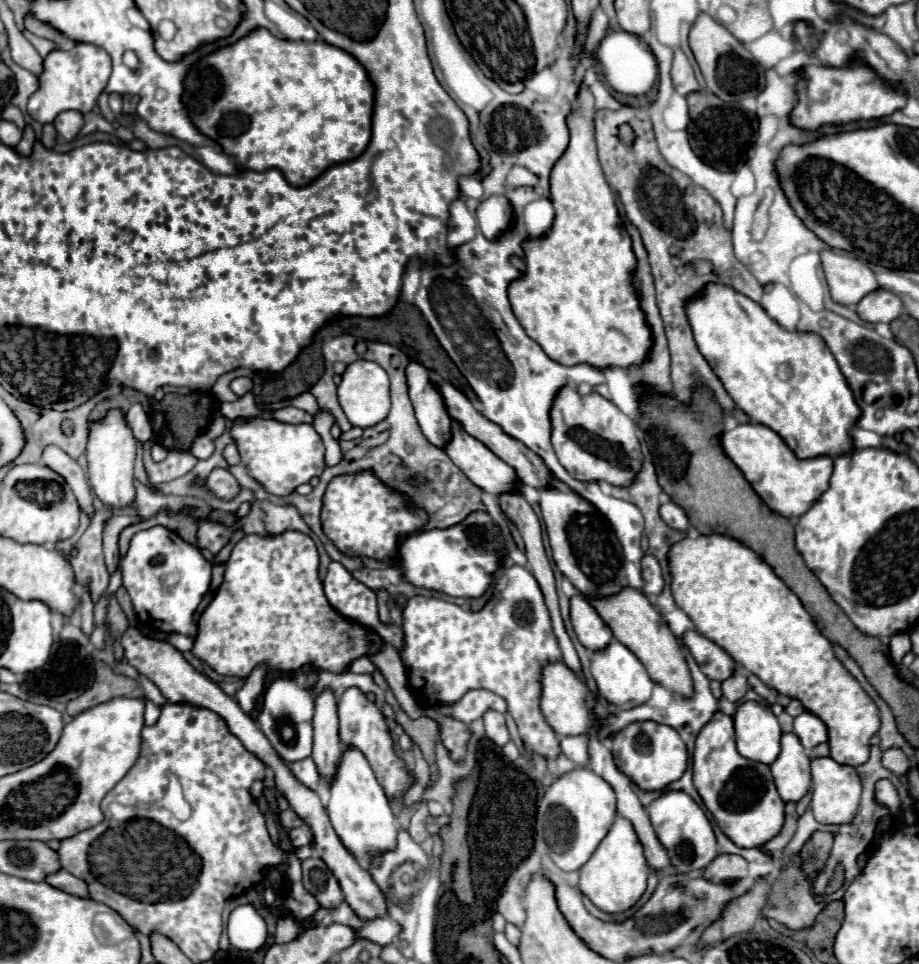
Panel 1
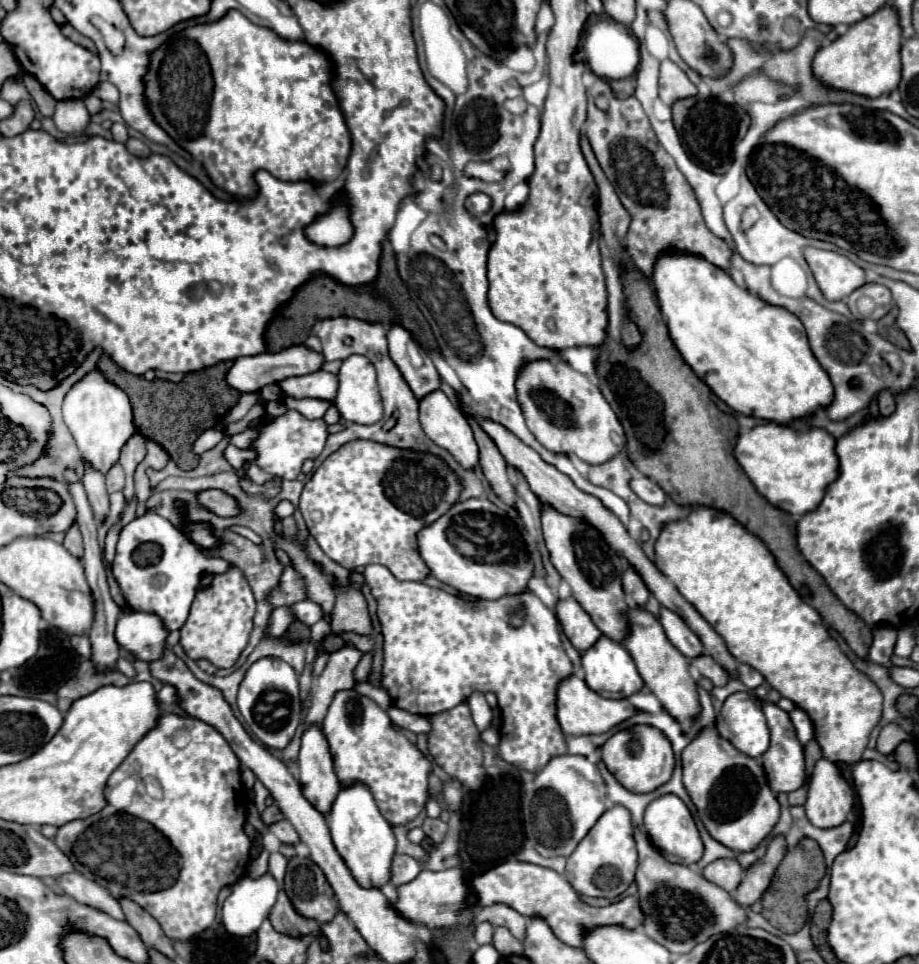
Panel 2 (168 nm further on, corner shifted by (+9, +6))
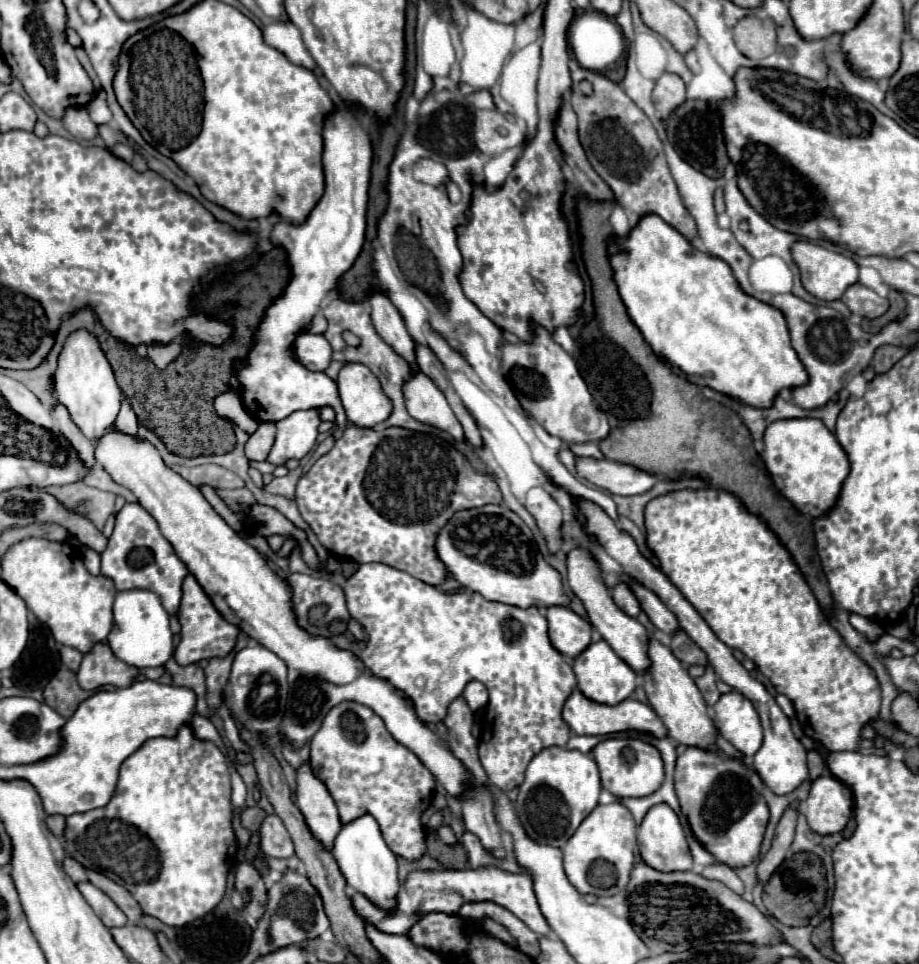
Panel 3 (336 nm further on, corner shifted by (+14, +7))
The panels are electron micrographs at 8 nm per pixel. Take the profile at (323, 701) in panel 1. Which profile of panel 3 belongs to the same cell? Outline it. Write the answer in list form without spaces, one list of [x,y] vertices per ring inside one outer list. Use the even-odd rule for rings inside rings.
[[[302,765],[302,773],[296,775],[296,783],[296,805],[302,811],[310,833],[326,851],[332,851],[334,839],[342,829],[334,799],[326,785],[314,777],[310,765]]]

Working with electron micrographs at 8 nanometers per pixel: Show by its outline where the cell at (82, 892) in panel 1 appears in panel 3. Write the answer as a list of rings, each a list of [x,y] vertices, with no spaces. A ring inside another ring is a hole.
[[[90,881],[78,883],[78,889],[80,889],[84,899],[90,903],[90,907],[96,911],[96,915],[102,919],[102,923],[108,929],[112,929],[112,927],[124,927],[128,923],[128,919],[120,911],[120,907],[106,893],[102,893],[98,887],[94,887]]]

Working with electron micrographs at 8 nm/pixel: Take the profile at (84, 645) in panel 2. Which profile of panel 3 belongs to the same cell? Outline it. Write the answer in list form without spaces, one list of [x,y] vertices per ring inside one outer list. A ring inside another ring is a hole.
[[[60,647],[60,659],[66,669],[76,673],[80,667],[80,661],[82,661],[82,653],[78,653],[76,649],[70,649],[70,647]]]

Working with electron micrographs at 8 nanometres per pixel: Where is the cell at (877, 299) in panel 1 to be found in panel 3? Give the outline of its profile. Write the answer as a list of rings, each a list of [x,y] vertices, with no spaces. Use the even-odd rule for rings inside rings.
[[[854,283],[852,287],[846,289],[846,293],[842,295],[842,301],[848,305],[848,309],[860,317],[880,317],[888,311],[888,299],[880,297],[876,291]]]

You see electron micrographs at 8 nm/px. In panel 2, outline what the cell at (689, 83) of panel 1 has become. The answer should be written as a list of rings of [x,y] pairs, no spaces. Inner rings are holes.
[[[671,60],[661,62],[659,74],[659,96],[665,104],[673,104],[679,98],[695,96],[697,86],[687,78],[687,74]]]

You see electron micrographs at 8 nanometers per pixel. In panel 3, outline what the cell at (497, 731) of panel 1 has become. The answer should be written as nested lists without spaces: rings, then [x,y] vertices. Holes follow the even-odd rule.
[[[470,681],[464,687],[462,695],[468,701],[468,705],[470,705],[472,711],[478,711],[480,707],[484,707],[488,703],[488,691],[486,691],[486,687],[480,681]]]

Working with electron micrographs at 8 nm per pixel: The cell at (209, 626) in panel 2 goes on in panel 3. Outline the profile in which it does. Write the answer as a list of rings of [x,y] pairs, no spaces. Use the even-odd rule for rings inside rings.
[[[188,573],[184,583],[182,583],[182,601],[178,609],[178,621],[182,625],[180,631],[180,643],[174,651],[174,659],[178,665],[192,665],[198,663],[200,659],[212,659],[212,657],[224,657],[232,651],[236,637],[238,637],[238,627],[230,625],[218,609],[214,609],[210,597],[204,593],[204,589],[198,585],[198,581]]]

